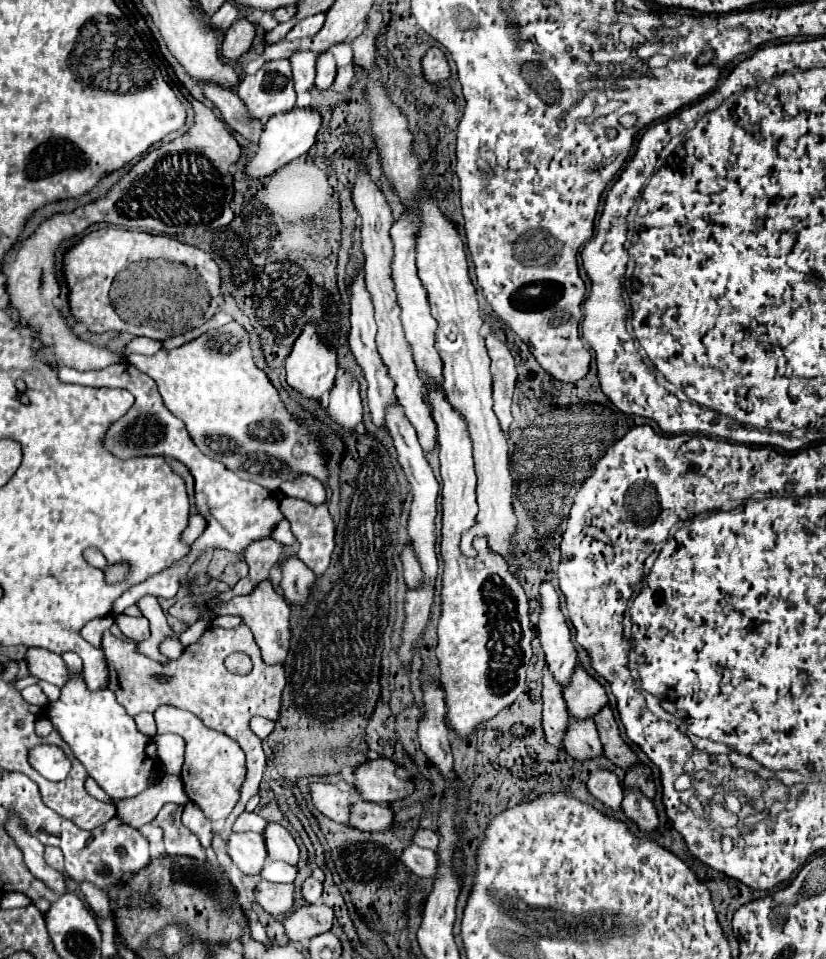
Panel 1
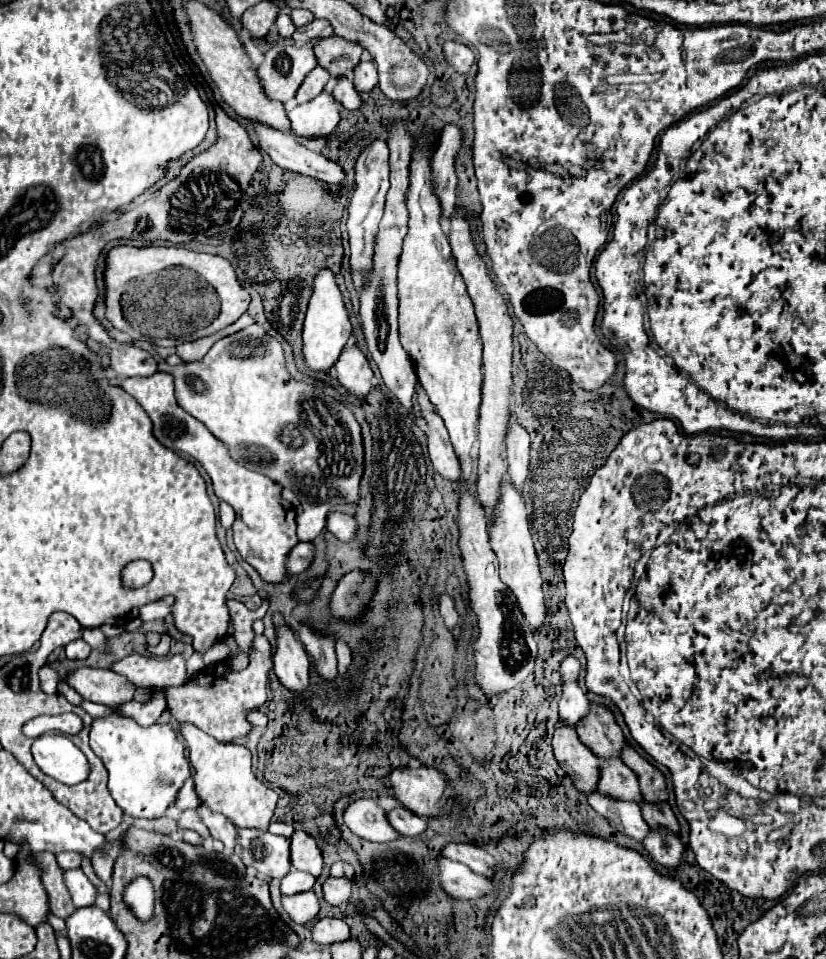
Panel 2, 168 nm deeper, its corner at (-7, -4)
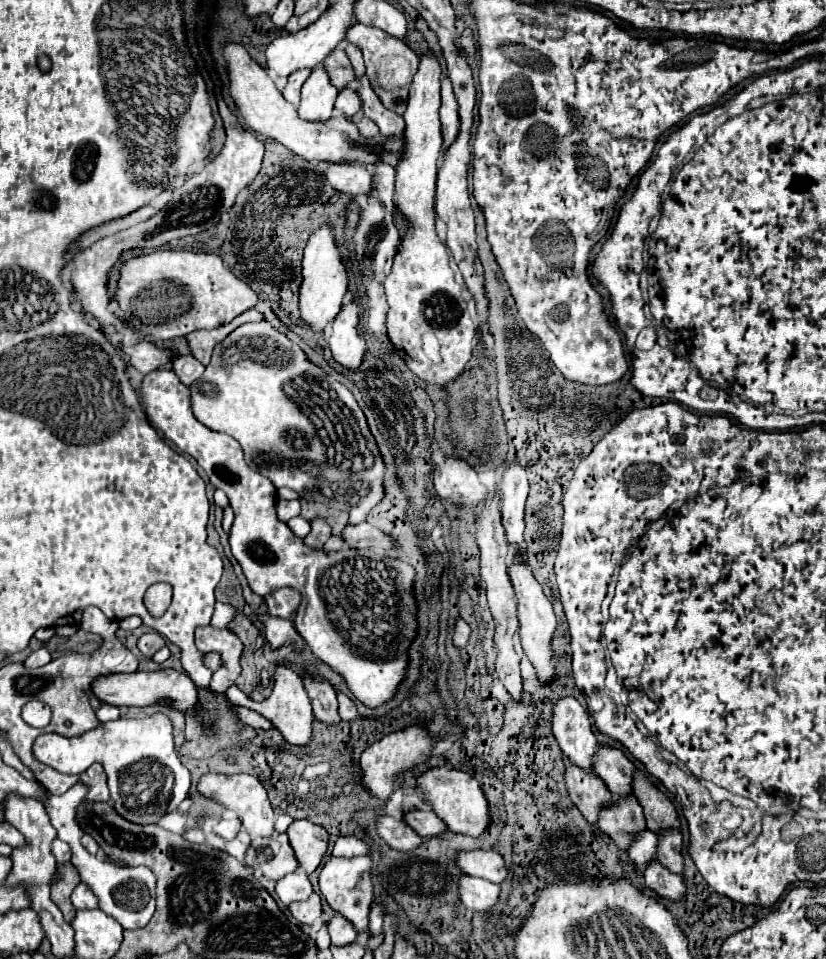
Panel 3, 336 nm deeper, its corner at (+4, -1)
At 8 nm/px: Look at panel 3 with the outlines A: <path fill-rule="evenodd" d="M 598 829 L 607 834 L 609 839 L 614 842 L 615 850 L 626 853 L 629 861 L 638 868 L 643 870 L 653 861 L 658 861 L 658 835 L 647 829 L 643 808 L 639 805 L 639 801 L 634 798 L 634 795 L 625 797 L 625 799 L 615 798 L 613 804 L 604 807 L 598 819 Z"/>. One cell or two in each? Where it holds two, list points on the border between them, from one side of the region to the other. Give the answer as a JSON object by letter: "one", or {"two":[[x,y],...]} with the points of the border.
{"A":{"two":[[646,829],[633,835],[627,853]]}}

